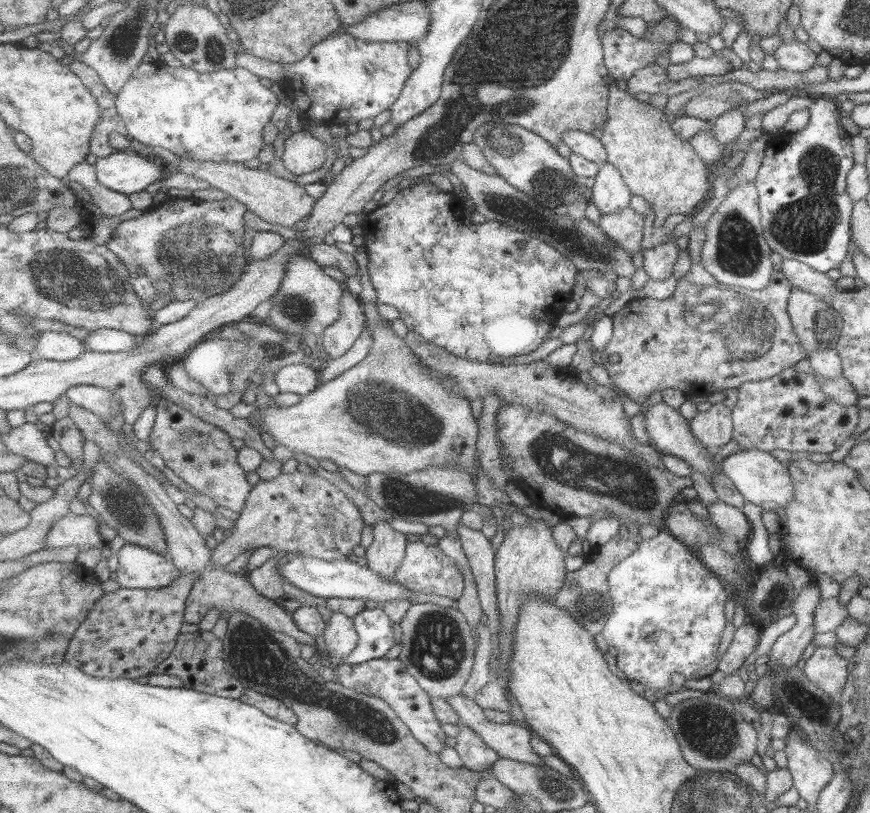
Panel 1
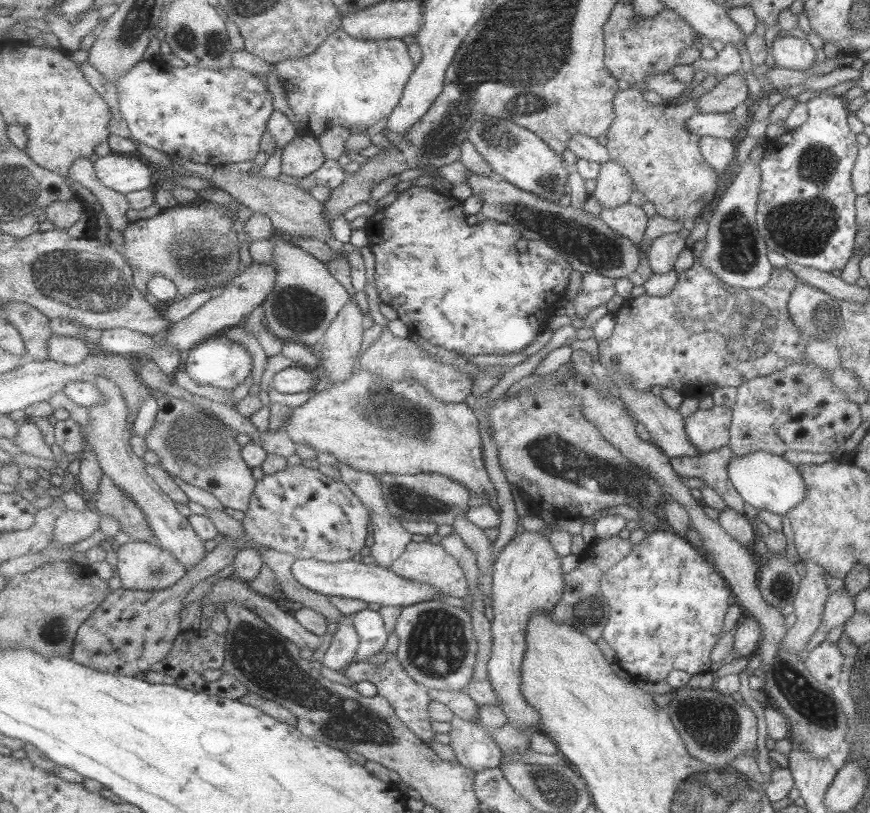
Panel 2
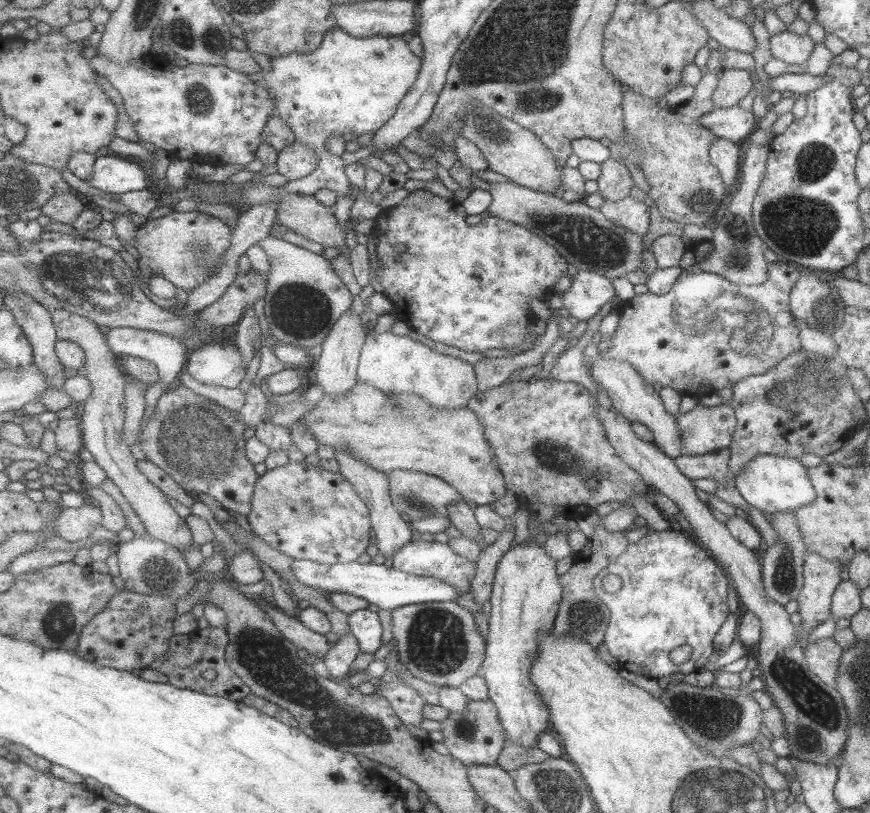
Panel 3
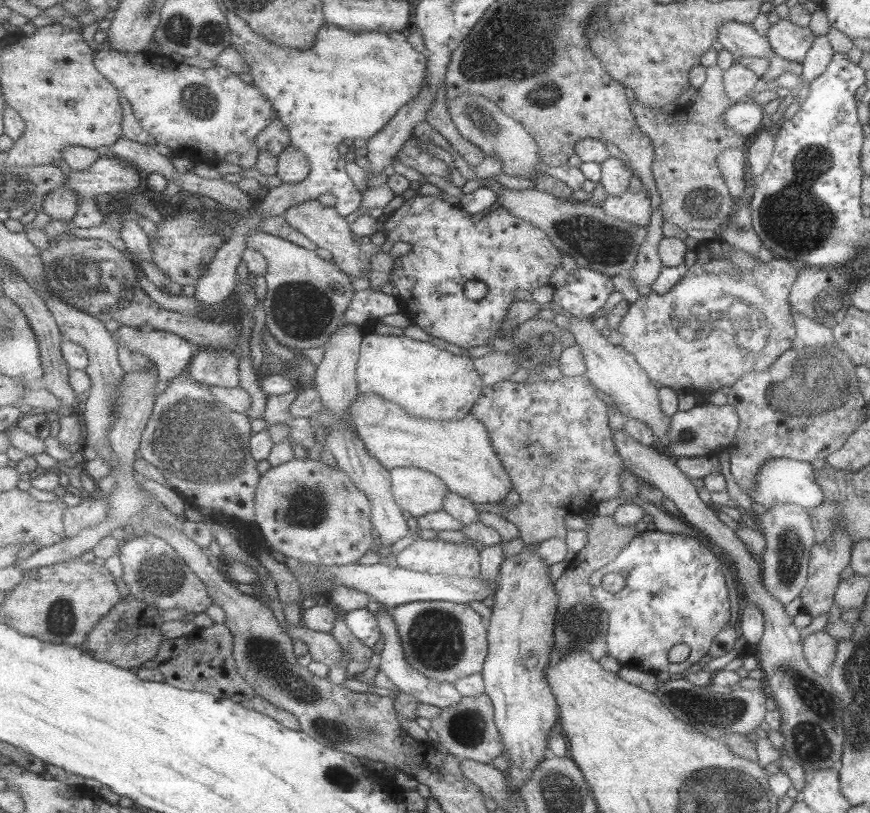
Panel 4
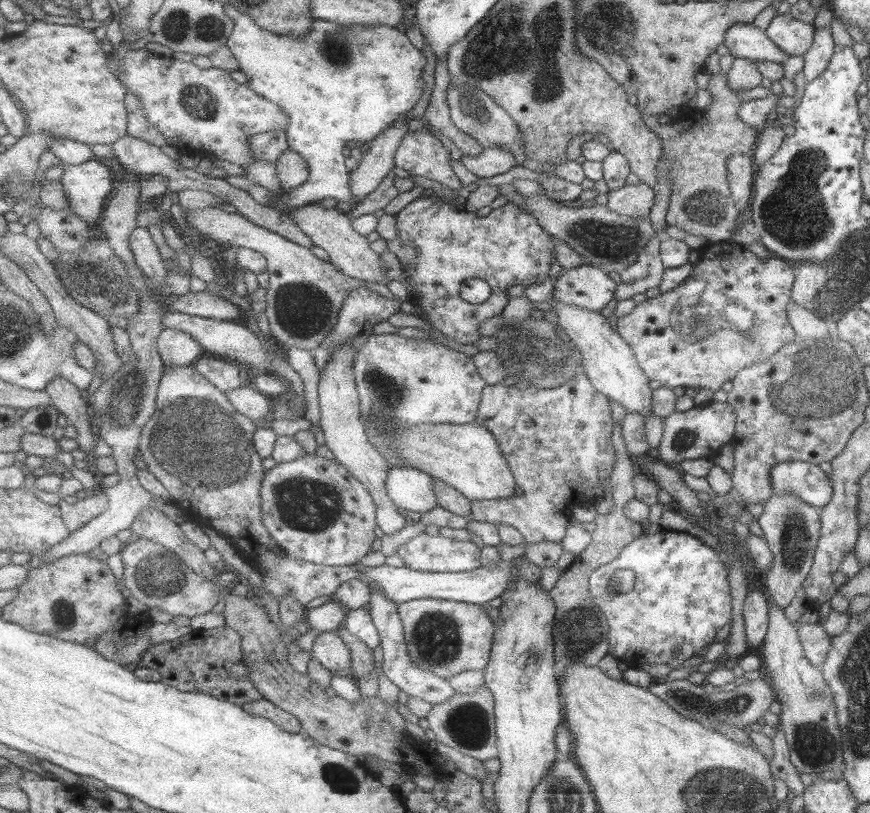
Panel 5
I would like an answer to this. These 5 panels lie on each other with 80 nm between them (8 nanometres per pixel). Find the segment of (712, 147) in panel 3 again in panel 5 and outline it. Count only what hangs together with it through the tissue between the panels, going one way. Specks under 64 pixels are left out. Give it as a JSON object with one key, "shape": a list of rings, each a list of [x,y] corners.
{"shape":[[[732,154],[726,160],[726,181],[736,209],[740,212],[750,202],[755,172],[750,154]]]}

